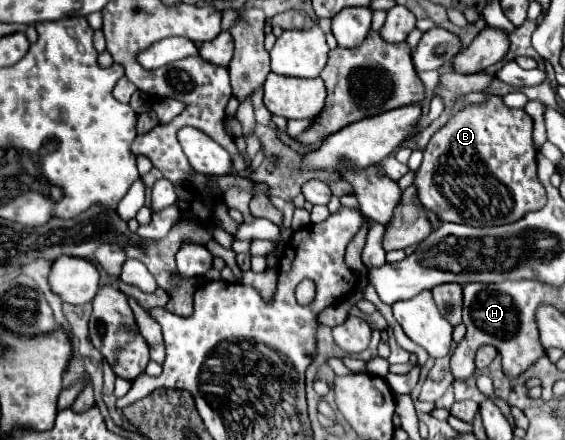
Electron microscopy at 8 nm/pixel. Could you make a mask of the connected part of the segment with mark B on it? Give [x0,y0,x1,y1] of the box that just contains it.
[414,96,546,226]

